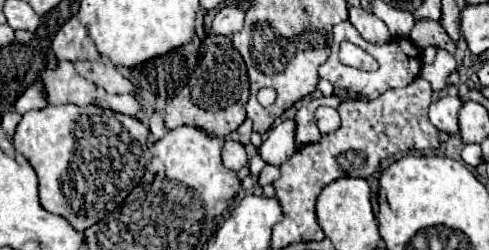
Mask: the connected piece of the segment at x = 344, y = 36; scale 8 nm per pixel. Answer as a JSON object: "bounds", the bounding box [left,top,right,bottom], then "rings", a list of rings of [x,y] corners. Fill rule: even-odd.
{"bounds":[320,20,422,100],"rings":[[[346,20],[346,22],[340,22],[334,26],[334,40],[332,40],[332,54],[330,58],[320,66],[320,78],[326,78],[328,82],[332,82],[334,86],[338,88],[344,88],[348,94],[352,96],[358,96],[358,94],[364,94],[362,98],[364,100],[374,100],[378,98],[382,92],[390,90],[390,88],[396,88],[396,86],[406,86],[410,84],[418,74],[420,74],[420,66],[422,66],[422,58],[420,58],[420,50],[418,50],[418,58],[416,58],[416,46],[410,42],[410,40],[390,40],[382,46],[376,46],[376,44],[368,44],[366,40],[360,38],[360,34],[356,32],[356,28]],[[342,42],[352,42],[356,46],[360,46],[362,50],[366,50],[378,64],[378,72],[364,72],[364,70],[358,70],[358,68],[348,68],[340,62],[338,58],[338,48]]]}

